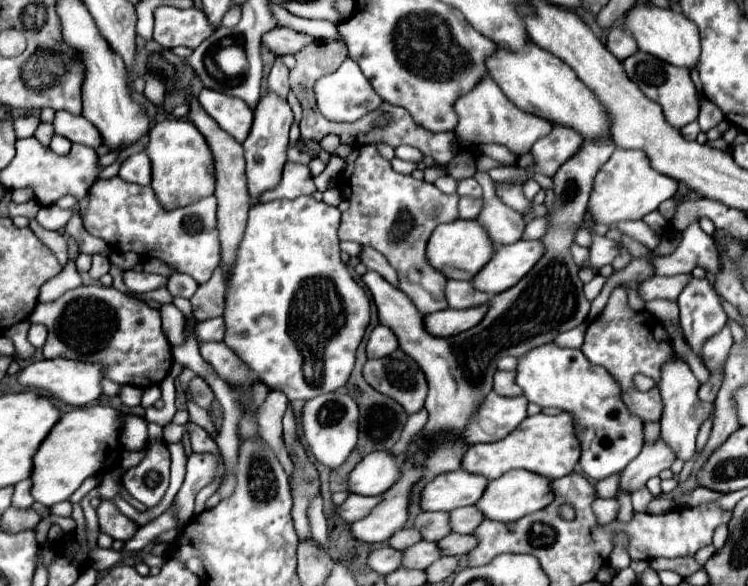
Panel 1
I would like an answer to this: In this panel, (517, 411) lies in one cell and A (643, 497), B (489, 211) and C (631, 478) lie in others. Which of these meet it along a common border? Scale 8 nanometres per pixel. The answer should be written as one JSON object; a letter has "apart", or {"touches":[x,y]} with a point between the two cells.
{"A":"apart","B":"apart","C":"apart"}

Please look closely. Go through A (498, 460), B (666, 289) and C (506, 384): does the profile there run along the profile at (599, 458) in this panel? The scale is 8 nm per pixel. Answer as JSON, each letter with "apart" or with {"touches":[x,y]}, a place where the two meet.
{"A":{"touches":[575,432]},"B":"apart","C":{"touches":[517,383]}}

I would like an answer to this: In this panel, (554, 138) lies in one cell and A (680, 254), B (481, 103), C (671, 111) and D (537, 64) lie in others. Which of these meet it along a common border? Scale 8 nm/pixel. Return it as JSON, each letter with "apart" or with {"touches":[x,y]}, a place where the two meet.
{"A":"apart","B":{"touches":[541,137]},"C":"apart","D":{"touches":[569,127]}}

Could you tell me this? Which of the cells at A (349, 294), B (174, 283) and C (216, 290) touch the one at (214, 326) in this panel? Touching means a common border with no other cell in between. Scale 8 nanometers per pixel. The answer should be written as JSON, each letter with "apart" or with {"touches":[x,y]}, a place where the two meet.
{"A":{"touches":[225,327]},"B":"apart","C":{"touches":[209,318]}}

